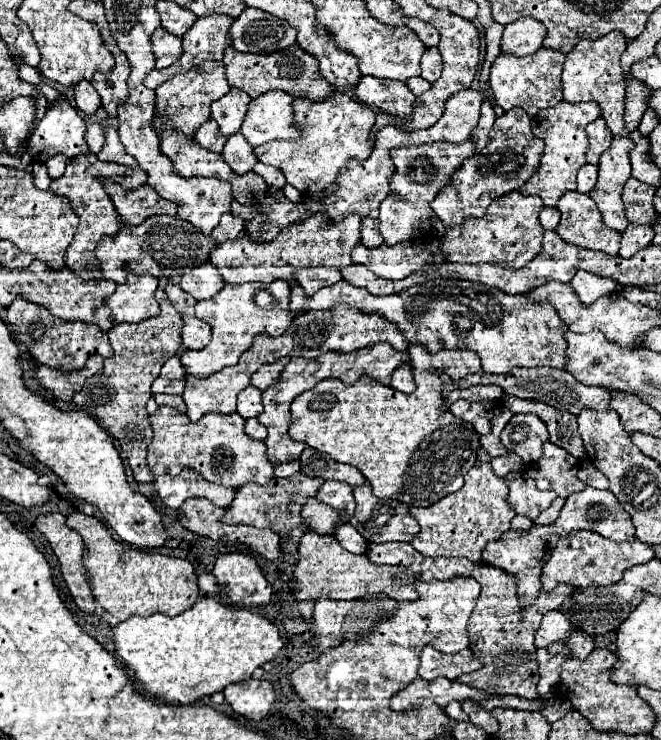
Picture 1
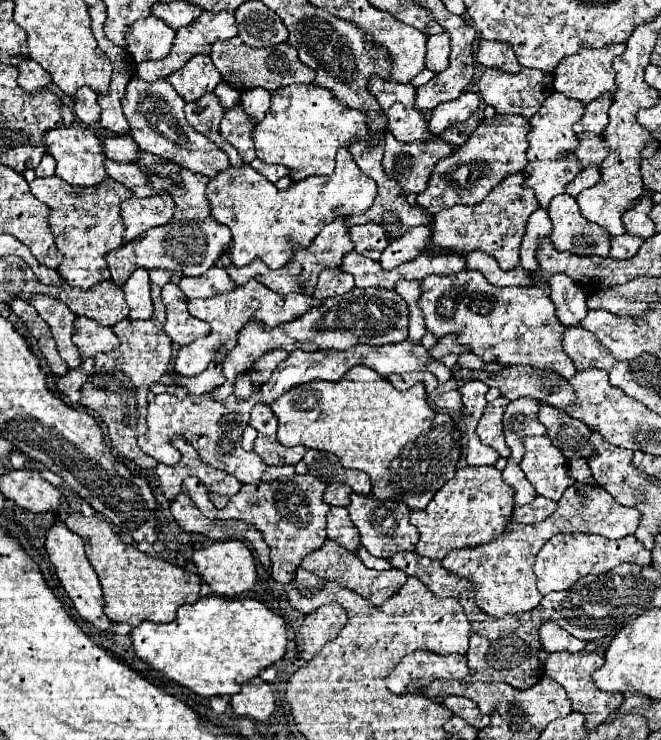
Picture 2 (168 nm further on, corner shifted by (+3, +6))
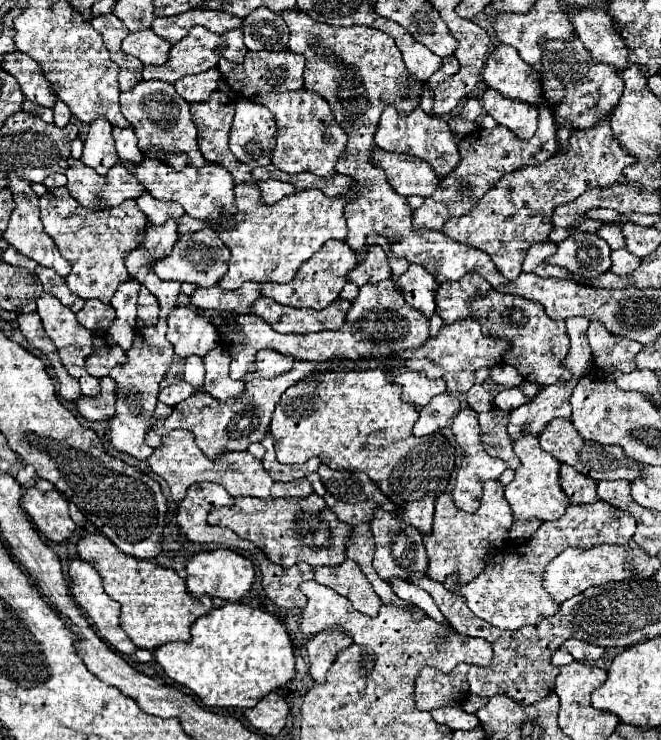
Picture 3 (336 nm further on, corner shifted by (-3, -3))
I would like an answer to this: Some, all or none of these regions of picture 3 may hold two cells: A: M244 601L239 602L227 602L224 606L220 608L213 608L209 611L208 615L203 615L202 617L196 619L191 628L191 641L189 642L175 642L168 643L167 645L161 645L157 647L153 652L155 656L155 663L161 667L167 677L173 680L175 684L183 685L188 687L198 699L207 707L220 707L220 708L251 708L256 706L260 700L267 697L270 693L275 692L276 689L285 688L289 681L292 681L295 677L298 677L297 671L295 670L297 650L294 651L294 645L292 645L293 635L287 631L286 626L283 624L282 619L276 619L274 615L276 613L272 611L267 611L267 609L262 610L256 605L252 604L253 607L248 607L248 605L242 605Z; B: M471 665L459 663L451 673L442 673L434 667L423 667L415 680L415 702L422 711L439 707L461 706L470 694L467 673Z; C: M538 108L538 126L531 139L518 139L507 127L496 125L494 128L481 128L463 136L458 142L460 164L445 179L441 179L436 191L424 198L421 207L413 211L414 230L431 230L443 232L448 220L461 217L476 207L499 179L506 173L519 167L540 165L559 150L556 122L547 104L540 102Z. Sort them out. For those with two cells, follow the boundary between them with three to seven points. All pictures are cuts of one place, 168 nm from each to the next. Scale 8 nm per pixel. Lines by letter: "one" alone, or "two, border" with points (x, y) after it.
A: one
B: one
C: one

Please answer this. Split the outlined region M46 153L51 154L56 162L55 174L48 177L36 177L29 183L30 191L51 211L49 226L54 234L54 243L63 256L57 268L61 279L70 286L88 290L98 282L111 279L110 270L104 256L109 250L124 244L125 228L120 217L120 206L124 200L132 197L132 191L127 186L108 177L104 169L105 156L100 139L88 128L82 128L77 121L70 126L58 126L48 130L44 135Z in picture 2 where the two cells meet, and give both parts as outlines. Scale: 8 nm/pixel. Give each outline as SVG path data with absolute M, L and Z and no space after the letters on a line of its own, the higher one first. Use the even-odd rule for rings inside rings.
M77 121L70 126L58 126L53 130L48 130L44 135L46 153L51 154L56 162L54 169L55 176L74 186L97 186L108 177L104 169L105 156L100 139L88 128L82 128Z
M51 175L36 177L29 186L32 194L51 211L49 226L54 234L54 243L63 256L57 268L61 279L83 290L111 279L104 256L109 250L124 244L125 228L120 217L120 206L124 200L132 197L132 191L110 177L100 185L83 187L69 185L59 176Z

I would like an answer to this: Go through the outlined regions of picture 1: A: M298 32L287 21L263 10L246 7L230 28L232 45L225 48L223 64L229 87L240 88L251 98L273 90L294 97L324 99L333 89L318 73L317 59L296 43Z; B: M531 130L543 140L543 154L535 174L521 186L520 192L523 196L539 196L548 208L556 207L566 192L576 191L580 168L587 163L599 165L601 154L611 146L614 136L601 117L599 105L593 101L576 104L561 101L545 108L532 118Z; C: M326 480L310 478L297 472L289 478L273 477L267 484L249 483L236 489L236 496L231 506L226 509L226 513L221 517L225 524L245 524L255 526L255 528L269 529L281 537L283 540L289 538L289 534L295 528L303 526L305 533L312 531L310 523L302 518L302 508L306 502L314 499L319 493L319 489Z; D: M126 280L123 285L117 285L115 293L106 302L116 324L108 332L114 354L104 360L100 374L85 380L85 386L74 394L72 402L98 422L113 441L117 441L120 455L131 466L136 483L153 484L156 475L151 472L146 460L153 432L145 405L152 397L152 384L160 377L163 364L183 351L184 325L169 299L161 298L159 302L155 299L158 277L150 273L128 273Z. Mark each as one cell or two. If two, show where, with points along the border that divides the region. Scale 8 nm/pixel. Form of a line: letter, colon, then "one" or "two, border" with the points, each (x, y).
A: two, border (296, 43), (281, 50), (260, 53), (239, 51), (232, 44)
B: two, border (600, 117), (593, 119), (584, 128), (588, 143), (585, 152), (585, 160), (587, 162)
C: one
D: two, border (159, 302), (159, 312), (153, 317), (142, 319), (135, 323), (119, 322), (116, 325)

